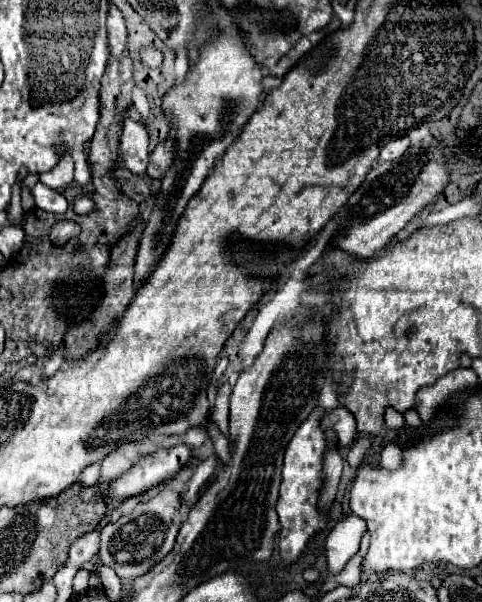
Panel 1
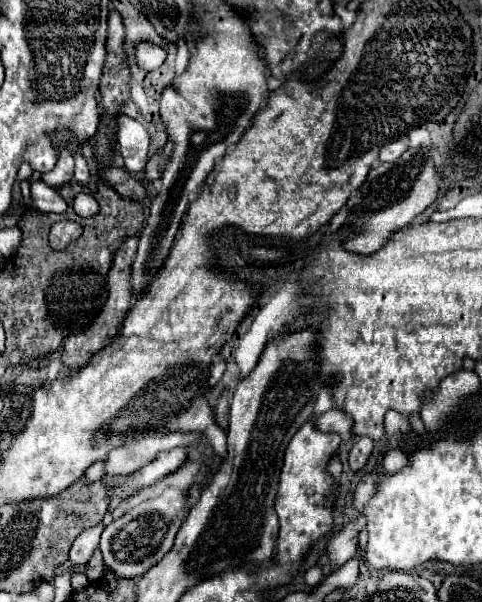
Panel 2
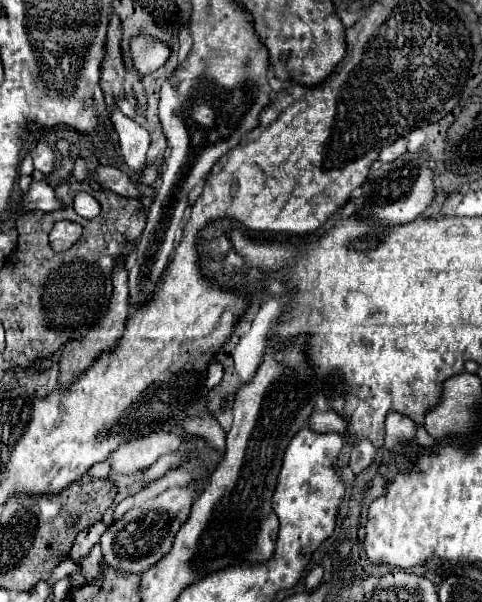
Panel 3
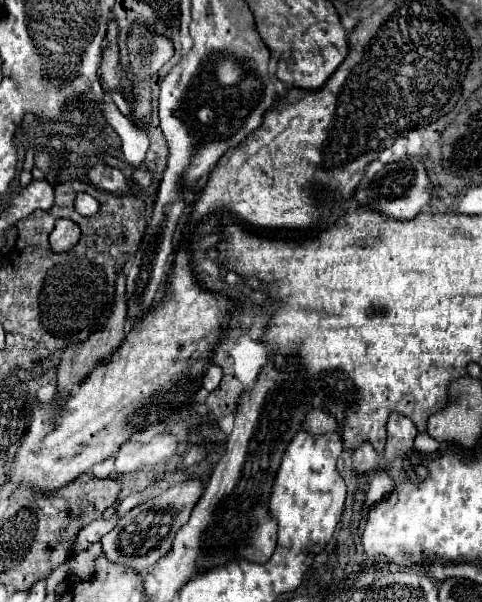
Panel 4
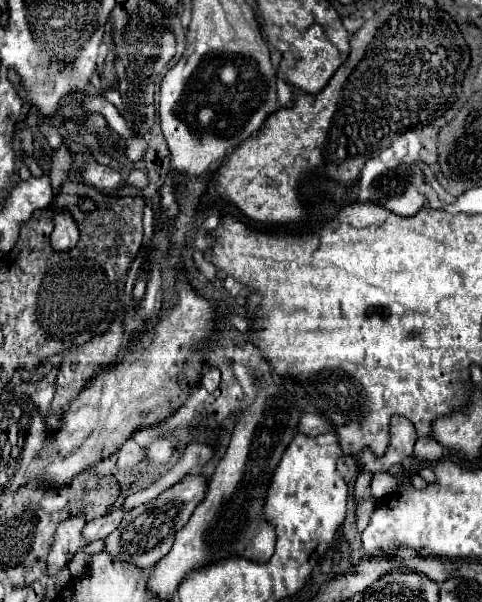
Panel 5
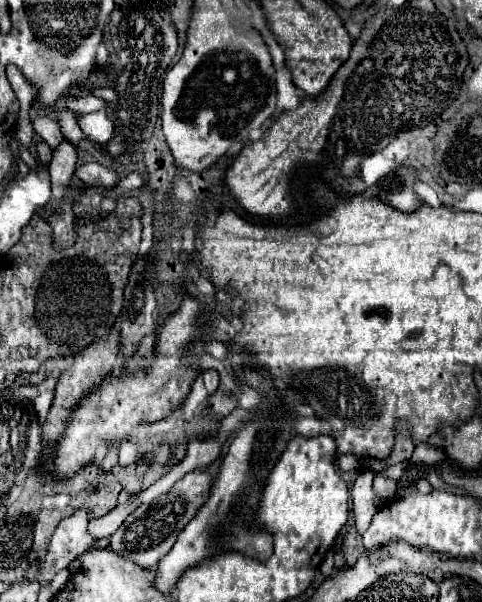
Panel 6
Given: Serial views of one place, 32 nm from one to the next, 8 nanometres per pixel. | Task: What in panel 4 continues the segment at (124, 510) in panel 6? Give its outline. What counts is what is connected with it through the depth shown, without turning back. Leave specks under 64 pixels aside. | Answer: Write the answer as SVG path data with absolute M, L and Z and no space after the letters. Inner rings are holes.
M116 514L110 518L110 520L104 520L104 518L100 518L100 520L96 520L96 522L90 522L88 526L84 526L80 532L78 532L78 538L76 538L76 546L74 546L74 556L78 554L78 552L84 552L90 544L94 544L94 542L98 542L100 540L100 536L104 536L106 532L108 532L108 528L112 526L114 528L114 522L118 522L118 518L116 518Z

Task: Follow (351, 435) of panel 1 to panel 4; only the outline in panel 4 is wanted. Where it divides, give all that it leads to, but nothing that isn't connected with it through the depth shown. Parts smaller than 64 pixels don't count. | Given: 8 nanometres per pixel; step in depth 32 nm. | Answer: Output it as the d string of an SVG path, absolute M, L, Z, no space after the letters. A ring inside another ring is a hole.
M312 410L310 416L306 416L304 422L304 430L308 430L310 434L328 434L328 432L340 432L340 422L322 410Z

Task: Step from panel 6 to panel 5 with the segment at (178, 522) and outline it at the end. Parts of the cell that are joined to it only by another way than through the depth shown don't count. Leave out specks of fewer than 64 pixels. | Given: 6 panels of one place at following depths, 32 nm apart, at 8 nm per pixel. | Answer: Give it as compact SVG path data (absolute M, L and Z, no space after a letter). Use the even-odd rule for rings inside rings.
M186 476L182 482L164 490L158 498L148 504L142 504L124 514L118 528L104 538L104 550L122 562L128 562L144 572L148 572L162 556L166 556L172 548L174 534L188 522L194 508L200 504L206 494L206 480L202 476Z

